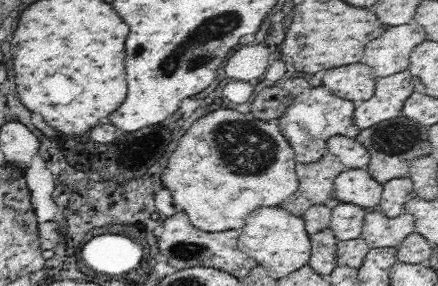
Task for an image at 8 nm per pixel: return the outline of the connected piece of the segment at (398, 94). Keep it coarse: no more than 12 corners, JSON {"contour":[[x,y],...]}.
{"contour":[[410,70],[376,79],[375,92],[355,102],[366,129],[402,115],[414,87]]}

